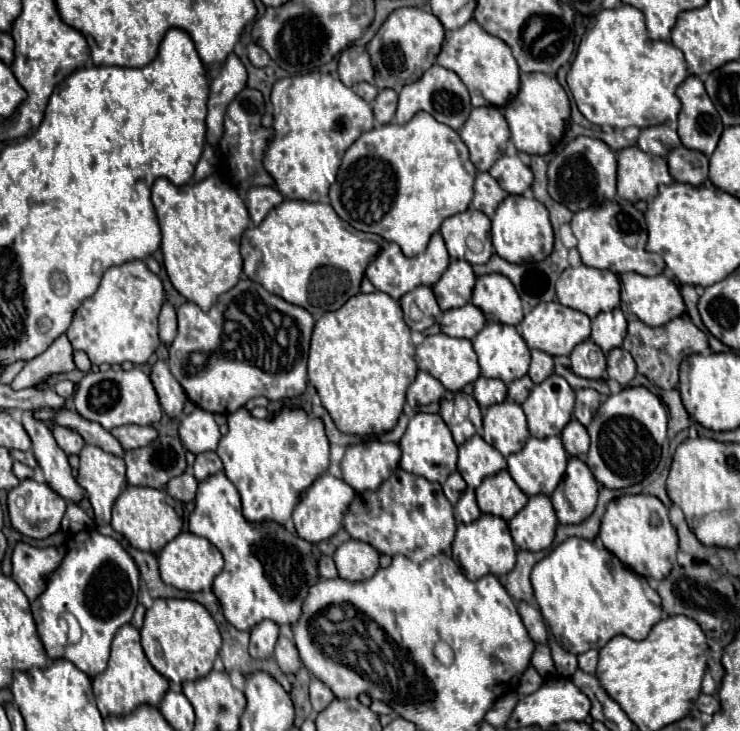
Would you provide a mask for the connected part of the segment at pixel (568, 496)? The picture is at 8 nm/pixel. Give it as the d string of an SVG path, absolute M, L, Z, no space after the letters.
M569 458L563 482L555 488L551 502L559 522L579 524L591 516L597 504L597 480L581 458Z

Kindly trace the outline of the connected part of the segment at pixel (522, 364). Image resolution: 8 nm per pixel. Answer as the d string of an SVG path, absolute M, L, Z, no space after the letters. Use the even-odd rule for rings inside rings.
M487 324L473 338L473 348L479 356L481 376L499 378L509 384L529 370L529 348L515 326Z

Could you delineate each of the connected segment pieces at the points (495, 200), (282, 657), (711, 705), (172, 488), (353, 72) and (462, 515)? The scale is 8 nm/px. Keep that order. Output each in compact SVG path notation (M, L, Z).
M479 172L475 178L475 196L473 206L481 212L485 212L489 218L495 214L495 208L501 204L501 200L507 196L507 192L497 184L497 180L489 172Z
M279 636L277 644L275 644L275 660L277 660L279 668L285 674L295 674L301 668L299 652L297 652L295 644L289 638L285 638L285 636Z
M701 694L697 700L695 700L695 708L705 712L705 714L715 714L719 710L719 700L715 696L709 696L709 694Z
M183 472L183 476L175 476L167 482L167 494L181 500L181 502L191 502L197 492L197 480L191 472Z
M349 46L339 56L339 78L345 86L353 86L357 82L373 82L371 58L367 56L365 46Z
M467 490L459 498L459 502L455 504L455 518L459 522L463 522L463 524L469 524L469 522L477 520L479 516L481 516L481 510L479 510L479 506L475 502L475 494L473 494L473 490Z

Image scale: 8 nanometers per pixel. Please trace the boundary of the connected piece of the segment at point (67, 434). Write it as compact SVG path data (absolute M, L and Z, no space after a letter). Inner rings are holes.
M55 426L51 432L53 432L53 436L55 436L59 448L61 448L65 454L79 454L81 448L85 446L83 438L81 438L75 430L71 430L71 428Z

